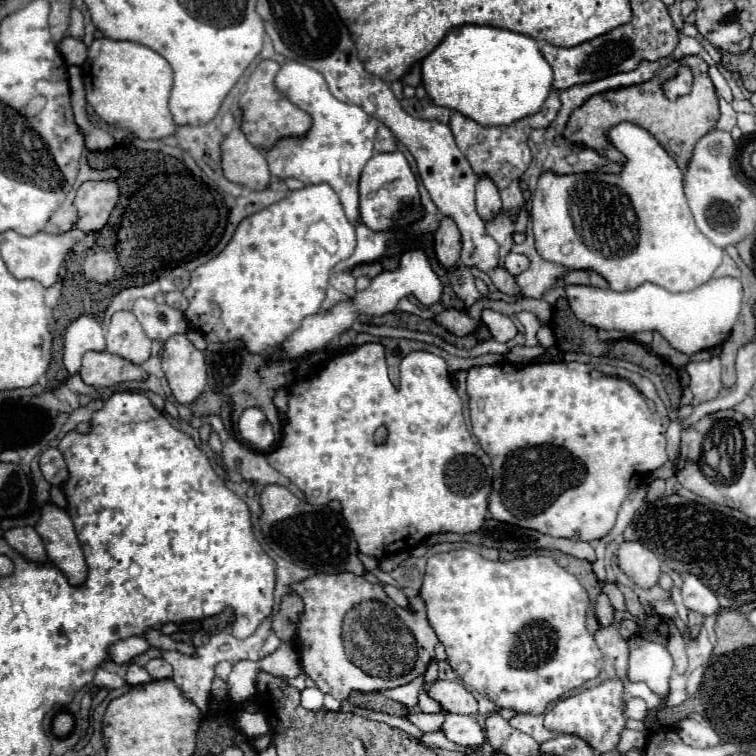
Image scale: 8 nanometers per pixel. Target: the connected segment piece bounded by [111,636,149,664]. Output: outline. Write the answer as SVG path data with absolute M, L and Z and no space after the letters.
M131 636L131 638L119 640L115 644L119 644L119 646L113 646L113 658L111 660L117 664L119 664L119 658L135 658L149 648L149 644L143 636Z

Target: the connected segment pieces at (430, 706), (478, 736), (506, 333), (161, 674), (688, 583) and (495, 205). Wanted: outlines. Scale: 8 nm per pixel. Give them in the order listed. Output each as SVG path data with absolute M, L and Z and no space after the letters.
M421 688L421 692L419 692L419 710L421 712L439 712L441 708L439 708L439 704L435 704L435 700L431 700L429 696L427 696L427 690L425 688Z
M447 714L447 720L441 728L449 740L463 746L479 746L485 742L485 732L473 716Z
M483 310L481 320L489 326L493 338L499 340L499 342L509 342L517 334L517 328L515 328L513 320L509 316L503 316L503 314L495 312L495 310Z
M157 658L157 660L149 660L149 664L145 666L147 672L151 674L151 678L159 680L159 678L171 678L173 674L173 668L169 662L165 662L163 658Z
M687 574L685 576L685 582L683 582L683 602L689 610L693 612L699 612L703 616L711 616L711 614L717 614L719 610L719 602L715 598L715 594L693 574Z
M481 178L477 182L477 198L475 198L475 202L477 202L477 214L483 220L493 220L501 212L499 190L487 178Z

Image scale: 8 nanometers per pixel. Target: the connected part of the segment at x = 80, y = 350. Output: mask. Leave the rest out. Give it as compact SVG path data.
M81 316L65 332L65 348L63 348L63 362L67 372L73 376L81 368L81 358L89 350L103 352L105 350L105 336L103 328L93 316Z

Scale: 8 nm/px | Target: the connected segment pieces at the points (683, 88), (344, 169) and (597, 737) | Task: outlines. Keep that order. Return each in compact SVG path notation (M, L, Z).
M681 66L681 68L677 68L677 74L673 78L669 78L669 80L665 80L661 84L661 90L663 90L663 94L668 99L675 100L680 96L688 94L691 90L691 84L693 84L691 70L687 66Z
M285 62L275 78L277 90L281 90L293 104L311 114L313 126L303 138L281 140L271 152L267 152L267 162L271 174L285 178L297 178L303 184L329 184L345 210L351 224L359 222L359 176L367 160L375 154L373 142L379 128L379 120L369 116L363 108L337 100L323 78L321 72L299 64Z
M605 680L603 684L583 690L581 694L559 700L545 714L545 728L555 734L579 736L581 740L587 740L587 744L599 754L609 752L615 748L615 744L619 742L619 734L625 728L623 704L623 684L619 680Z

